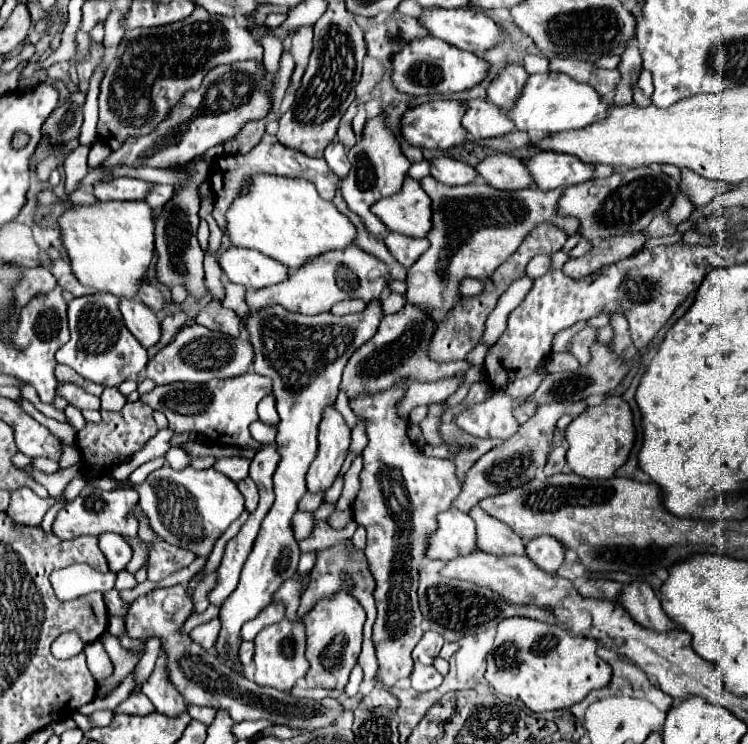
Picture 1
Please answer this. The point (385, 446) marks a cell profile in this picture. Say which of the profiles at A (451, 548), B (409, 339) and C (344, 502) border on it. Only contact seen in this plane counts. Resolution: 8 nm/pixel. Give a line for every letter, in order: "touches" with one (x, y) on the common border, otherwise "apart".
A: touches (435, 529)
B: touches (379, 390)
C: touches (359, 481)

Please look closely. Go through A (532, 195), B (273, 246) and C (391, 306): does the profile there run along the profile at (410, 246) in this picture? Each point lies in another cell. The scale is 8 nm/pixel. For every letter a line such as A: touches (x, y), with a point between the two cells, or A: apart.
A: touches (421, 254)
B: apart
C: apart

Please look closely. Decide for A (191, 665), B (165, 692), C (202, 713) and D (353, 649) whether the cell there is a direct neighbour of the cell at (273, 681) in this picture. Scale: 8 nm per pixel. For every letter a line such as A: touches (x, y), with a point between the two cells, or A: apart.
A: touches (269, 686)
B: apart
C: apart
D: touches (305, 648)

